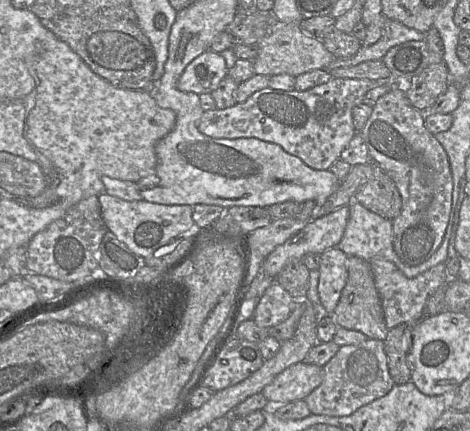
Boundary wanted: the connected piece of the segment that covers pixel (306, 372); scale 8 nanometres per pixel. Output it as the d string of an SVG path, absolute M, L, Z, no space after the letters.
M301 361L283 370L261 393L270 402L289 403L304 400L323 379L323 367Z

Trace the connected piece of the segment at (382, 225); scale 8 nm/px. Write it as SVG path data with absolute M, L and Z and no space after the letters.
M403 86L393 88L377 100L365 126L357 133L364 140L371 160L381 166L394 181L402 198L402 208L400 214L391 221L354 200L349 205L348 223L336 248L368 262L373 258L382 258L395 265L401 261L409 266L422 264L440 247L450 220L454 184L448 155L434 135L426 129L425 114L412 106Z

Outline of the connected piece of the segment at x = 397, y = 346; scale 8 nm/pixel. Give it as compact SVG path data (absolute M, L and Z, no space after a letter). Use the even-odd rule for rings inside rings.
M401 324L389 329L383 341L389 372L395 384L405 384L412 379L409 353L413 327L413 324Z

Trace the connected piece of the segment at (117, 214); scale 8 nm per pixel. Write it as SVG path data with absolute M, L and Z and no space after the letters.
M106 193L99 195L98 200L107 230L144 259L151 257L158 248L196 231L192 218L193 208L189 205L160 205L144 200L125 201Z

